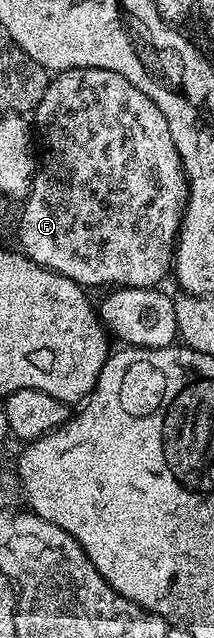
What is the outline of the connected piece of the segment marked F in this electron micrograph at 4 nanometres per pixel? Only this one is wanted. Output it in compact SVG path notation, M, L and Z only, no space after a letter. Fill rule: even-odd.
M71 68L69 72L62 72L53 75L48 81L48 89L46 94L42 94L42 102L34 110L34 128L38 133L38 144L44 149L38 152L38 167L35 170L35 176L32 178L32 185L29 186L28 195L22 200L24 209L20 212L20 244L19 251L25 256L29 256L36 264L41 264L43 268L48 268L52 272L62 274L66 278L70 278L75 284L81 286L89 286L88 284L112 284L108 286L123 286L126 288L154 288L161 282L160 279L164 275L171 273L174 268L174 249L176 247L176 238L180 235L180 220L184 216L184 208L188 205L188 176L184 172L184 167L180 161L178 150L174 146L174 138L170 138L170 126L166 126L166 118L162 118L162 110L158 110L158 106L154 106L154 102L150 102L150 98L146 98L146 94L142 94L142 90L138 90L138 86L130 86L130 82L126 82L126 78L122 78L122 74L114 74L114 70L98 70L97 68Z

